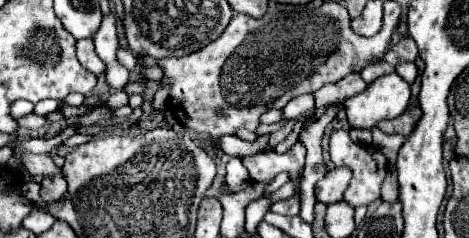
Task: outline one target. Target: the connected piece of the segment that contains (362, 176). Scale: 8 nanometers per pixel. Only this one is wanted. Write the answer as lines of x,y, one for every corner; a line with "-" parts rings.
345,130
331,134
331,160
335,166
349,166
353,178
345,190
345,202
351,206
371,204
379,198
381,184
387,176
387,158
371,144
355,144

